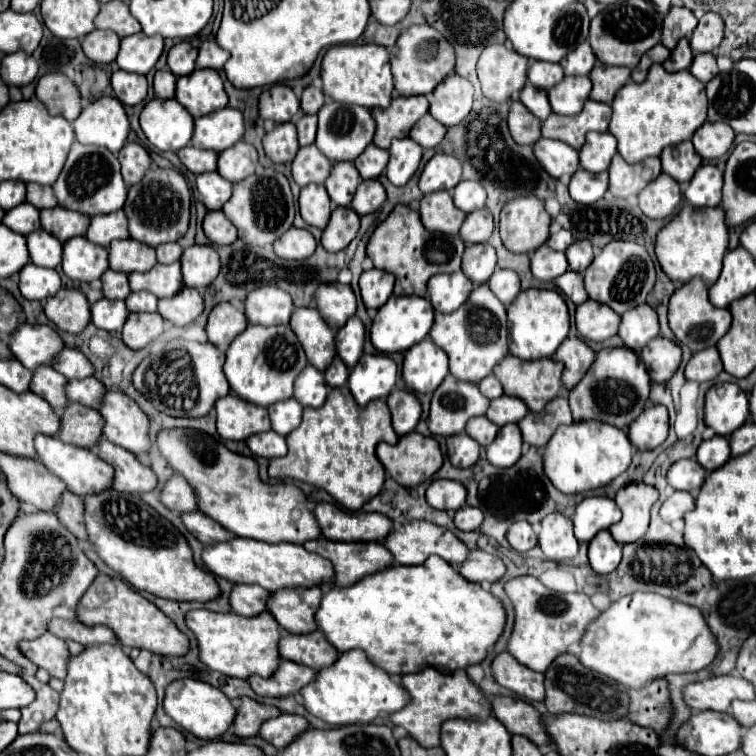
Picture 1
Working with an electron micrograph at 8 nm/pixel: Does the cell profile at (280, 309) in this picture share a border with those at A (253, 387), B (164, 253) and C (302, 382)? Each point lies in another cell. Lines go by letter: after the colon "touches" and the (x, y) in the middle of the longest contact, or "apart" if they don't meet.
A: touches (268, 325)
B: apart
C: apart

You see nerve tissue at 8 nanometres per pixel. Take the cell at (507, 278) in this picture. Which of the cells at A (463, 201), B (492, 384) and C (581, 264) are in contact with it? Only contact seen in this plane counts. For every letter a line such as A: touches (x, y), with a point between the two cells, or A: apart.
A: apart
B: apart
C: apart

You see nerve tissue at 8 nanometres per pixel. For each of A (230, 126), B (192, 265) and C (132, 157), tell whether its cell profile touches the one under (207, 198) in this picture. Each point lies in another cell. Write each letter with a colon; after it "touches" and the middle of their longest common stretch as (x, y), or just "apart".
A: apart
B: apart
C: apart

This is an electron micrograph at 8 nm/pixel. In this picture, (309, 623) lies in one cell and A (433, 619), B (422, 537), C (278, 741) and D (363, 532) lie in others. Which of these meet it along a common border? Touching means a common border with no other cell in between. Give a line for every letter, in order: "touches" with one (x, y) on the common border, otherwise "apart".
A: touches (316, 611)
B: apart
C: apart
D: apart

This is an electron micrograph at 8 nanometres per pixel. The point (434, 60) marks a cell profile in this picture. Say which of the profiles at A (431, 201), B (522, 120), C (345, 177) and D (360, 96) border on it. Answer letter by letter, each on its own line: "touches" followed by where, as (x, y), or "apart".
A: apart
B: apart
C: apart
D: touches (390, 69)

